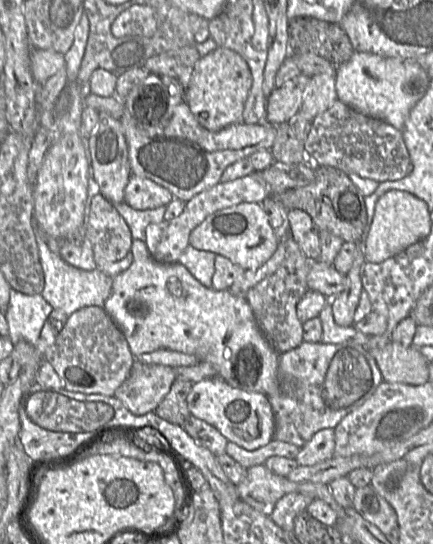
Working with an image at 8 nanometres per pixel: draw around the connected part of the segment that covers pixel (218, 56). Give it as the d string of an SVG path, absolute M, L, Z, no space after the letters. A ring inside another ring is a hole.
M217 47L201 57L192 68L185 102L198 123L209 131L219 131L243 123L243 110L252 86L252 74L246 61L235 51Z

